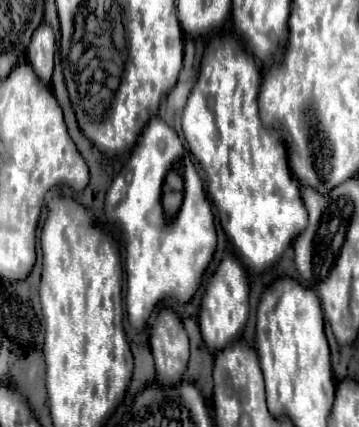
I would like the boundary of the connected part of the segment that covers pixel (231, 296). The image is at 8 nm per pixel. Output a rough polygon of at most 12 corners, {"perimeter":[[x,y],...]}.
{"perimeter":[[226,255],[206,283],[198,323],[212,353],[248,319],[246,271]]}

